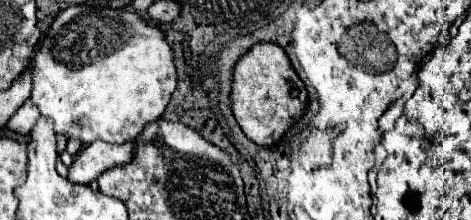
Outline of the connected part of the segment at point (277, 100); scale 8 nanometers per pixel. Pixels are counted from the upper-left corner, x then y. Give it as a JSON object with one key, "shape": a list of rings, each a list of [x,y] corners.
{"shape":[[[274,43],[254,45],[234,67],[232,111],[244,135],[260,147],[272,147],[282,141],[286,131],[296,123],[308,107],[308,93],[302,79],[290,65],[288,55]]]}

